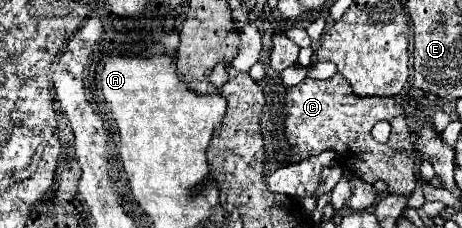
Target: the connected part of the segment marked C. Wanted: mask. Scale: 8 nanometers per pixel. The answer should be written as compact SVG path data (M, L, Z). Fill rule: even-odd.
M340 74L328 80L304 78L300 84L288 90L286 136L292 146L294 160L302 160L320 154L326 148L334 148L338 158L346 162L342 166L354 168L366 182L384 180L390 188L390 194L411 195L416 188L414 150L404 110L392 98L358 98ZM380 120L388 120L392 126L392 136L386 144L380 144L370 136L372 126Z

